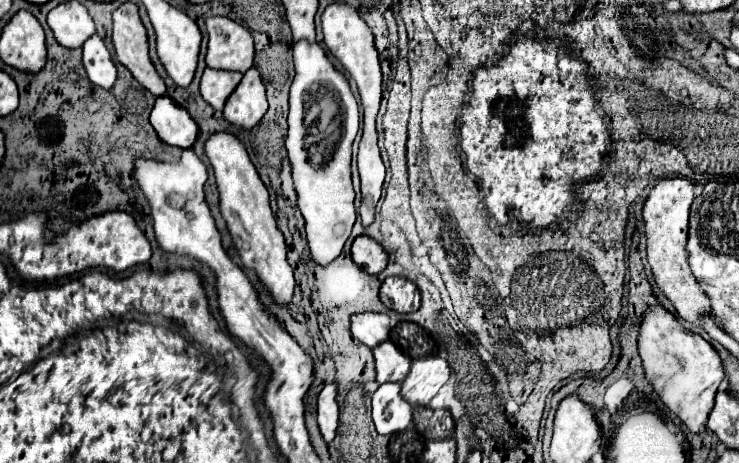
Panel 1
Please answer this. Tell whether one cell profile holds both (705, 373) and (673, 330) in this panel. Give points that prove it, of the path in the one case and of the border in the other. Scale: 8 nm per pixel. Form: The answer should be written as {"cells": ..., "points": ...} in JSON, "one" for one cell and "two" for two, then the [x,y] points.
{"cells":"one","points":[[686,352]]}

